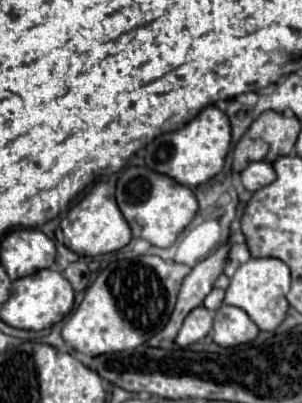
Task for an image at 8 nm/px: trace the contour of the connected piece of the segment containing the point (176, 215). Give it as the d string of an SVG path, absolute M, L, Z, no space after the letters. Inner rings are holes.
M138 166L126 168L118 178L116 202L132 228L132 236L144 238L158 248L170 248L176 242L178 234L194 220L198 212L198 202L190 188L180 186L176 180L164 174L156 174L148 168Z

